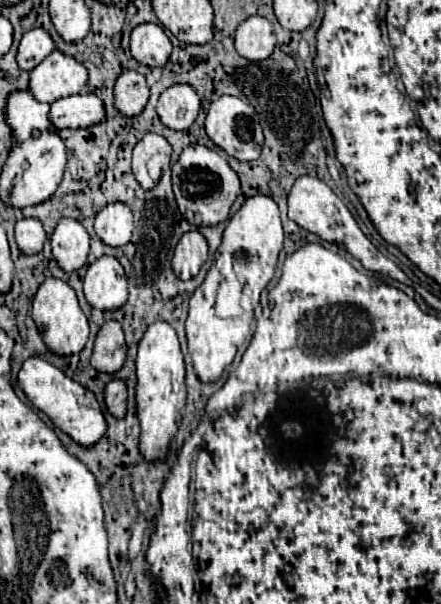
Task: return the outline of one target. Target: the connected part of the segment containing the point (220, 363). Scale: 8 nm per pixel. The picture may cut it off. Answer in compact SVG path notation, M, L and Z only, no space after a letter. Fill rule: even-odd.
M220 272L220 280L212 278L212 280L204 280L204 282L206 284L196 288L196 292L190 298L190 310L188 310L188 318L186 318L186 338L188 338L188 352L192 356L196 376L202 382L214 382L222 376L226 366L234 360L238 344L242 344L246 340L254 312L252 312L250 300L240 300L242 314L222 318L218 314L218 290L224 282L222 272Z

